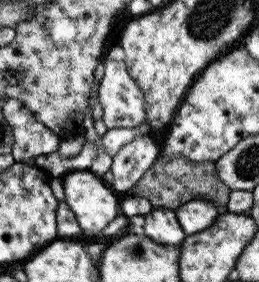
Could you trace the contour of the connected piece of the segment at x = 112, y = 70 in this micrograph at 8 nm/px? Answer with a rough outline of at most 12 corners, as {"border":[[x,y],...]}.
{"border":[[124,60],[97,86],[108,130],[142,126],[146,101]]}

